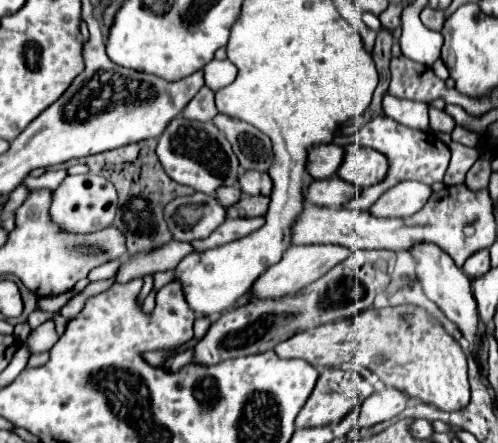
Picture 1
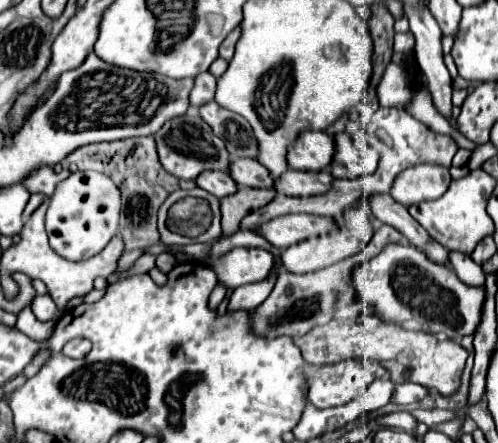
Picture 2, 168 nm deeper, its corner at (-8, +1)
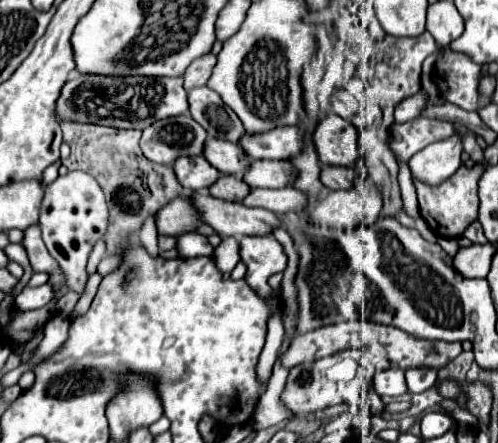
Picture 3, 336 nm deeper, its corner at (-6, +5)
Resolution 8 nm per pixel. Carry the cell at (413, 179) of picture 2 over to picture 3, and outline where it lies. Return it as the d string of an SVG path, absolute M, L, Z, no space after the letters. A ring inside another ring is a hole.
M454 133L450 139L430 143L408 161L412 169L412 177L422 179L424 183L430 185L438 185L446 181L460 167L462 151L464 149L462 149L460 133Z

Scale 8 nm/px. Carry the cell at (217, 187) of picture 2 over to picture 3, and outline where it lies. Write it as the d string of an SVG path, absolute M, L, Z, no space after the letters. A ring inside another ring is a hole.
M178 157L174 161L174 173L180 185L192 191L206 191L206 187L210 187L210 183L214 183L214 179L220 175L202 157Z

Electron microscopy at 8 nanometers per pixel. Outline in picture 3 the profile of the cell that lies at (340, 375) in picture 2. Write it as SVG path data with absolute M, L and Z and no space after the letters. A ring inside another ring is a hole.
M346 349L330 357L318 359L314 363L302 363L292 367L286 377L286 385L280 399L286 407L290 407L290 411L298 415L306 415L310 411L324 409L328 405L354 403L362 393L368 391L372 375L374 375L374 365L368 361L368 357L364 357L364 353L358 349Z

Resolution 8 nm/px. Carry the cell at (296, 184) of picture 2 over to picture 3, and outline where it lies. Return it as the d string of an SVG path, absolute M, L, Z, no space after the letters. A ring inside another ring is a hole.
M258 159L258 161L252 161L248 165L248 171L244 173L242 179L250 187L280 189L280 187L288 187L292 177L294 177L294 167L288 161Z

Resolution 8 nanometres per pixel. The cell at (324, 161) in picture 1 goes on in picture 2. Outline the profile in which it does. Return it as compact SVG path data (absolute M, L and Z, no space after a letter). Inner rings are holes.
M308 131L296 139L288 153L288 165L300 171L322 171L336 153L334 137L324 131Z

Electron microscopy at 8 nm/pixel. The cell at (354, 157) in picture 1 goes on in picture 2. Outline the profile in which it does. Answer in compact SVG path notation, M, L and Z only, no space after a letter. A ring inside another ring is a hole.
M338 133L336 135L336 159L332 159L332 175L336 179L358 179L364 175L372 175L378 167L380 155L374 151L364 139L360 137L350 137L348 133Z

